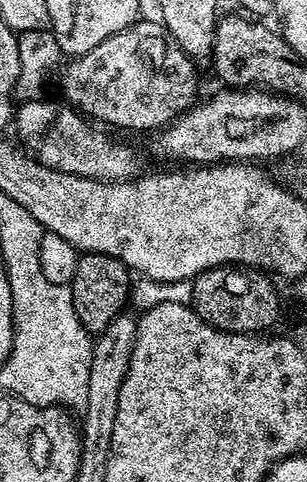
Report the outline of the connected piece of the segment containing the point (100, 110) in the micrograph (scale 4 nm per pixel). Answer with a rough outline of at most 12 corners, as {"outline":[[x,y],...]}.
{"outline":[[138,19],[61,68],[63,100],[156,131],[197,104],[198,67]]}

